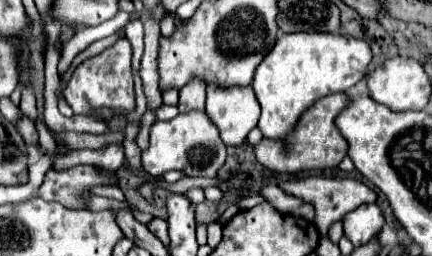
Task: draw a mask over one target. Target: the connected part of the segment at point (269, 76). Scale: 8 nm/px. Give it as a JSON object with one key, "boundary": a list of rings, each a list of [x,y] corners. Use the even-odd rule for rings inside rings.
{"boundary":[[[288,33],[280,35],[272,53],[258,65],[252,89],[262,107],[258,129],[264,137],[286,143],[302,113],[330,93],[348,91],[368,69],[372,51],[366,41],[332,33]]]}

